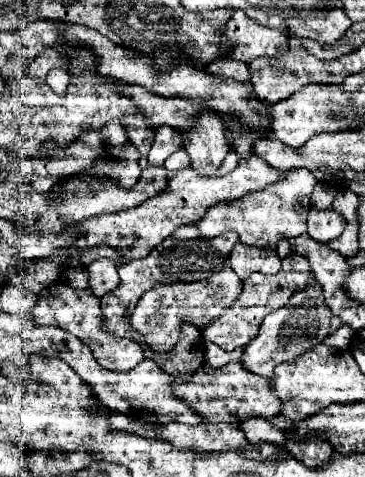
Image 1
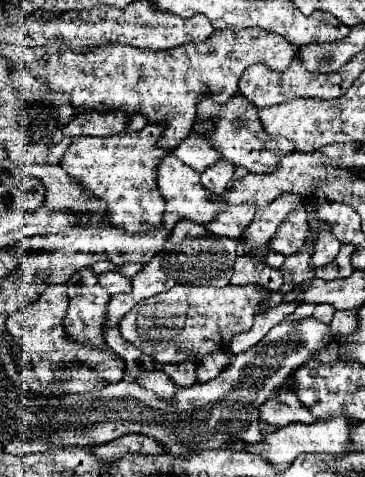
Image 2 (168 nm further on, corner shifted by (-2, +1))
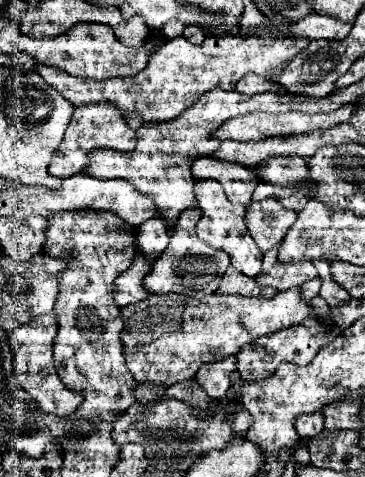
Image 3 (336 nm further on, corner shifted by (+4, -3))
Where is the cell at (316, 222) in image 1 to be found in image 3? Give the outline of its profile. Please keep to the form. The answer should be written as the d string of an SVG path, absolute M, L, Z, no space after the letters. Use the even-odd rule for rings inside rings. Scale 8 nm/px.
M292 262L292 264L274 264L268 272L260 272L254 280L260 286L272 286L280 292L300 286L312 278L316 278L318 272L312 266L312 262Z

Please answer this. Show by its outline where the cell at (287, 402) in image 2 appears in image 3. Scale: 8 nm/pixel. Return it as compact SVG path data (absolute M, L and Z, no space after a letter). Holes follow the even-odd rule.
M312 412L308 416L298 416L296 430L302 438L318 436L324 430L324 414L322 412Z

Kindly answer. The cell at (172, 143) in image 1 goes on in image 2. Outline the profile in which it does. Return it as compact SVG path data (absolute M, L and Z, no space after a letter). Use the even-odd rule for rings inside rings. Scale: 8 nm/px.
M190 134L190 136L186 136L172 150L172 154L176 158L180 158L184 164L192 166L196 172L202 172L202 168L206 168L206 164L214 164L214 162L218 162L222 158L212 148L212 144L208 142L208 138L202 136L202 134Z

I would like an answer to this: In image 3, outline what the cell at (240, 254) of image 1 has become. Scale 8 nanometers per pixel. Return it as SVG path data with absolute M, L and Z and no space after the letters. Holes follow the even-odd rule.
M226 274L218 286L220 294L238 294L238 296L274 296L274 288L260 288L254 278L244 274Z

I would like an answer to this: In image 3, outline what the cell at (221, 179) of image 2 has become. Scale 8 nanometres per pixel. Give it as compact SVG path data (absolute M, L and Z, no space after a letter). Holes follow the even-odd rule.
M200 180L202 184L194 184L194 192L196 192L196 200L204 212L204 216L200 218L200 224L196 226L198 238L204 240L206 244L224 250L230 256L230 262L234 268L238 268L242 274L246 276L256 276L262 268L262 252L256 246L256 242L252 240L252 236L248 236L248 230L244 228L245 206L233 204L224 196L224 188L220 188L220 184L216 180Z

